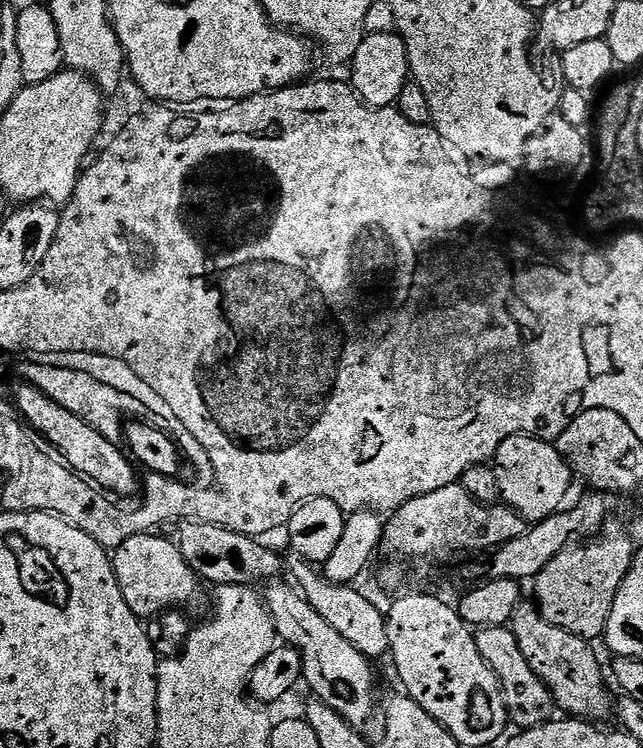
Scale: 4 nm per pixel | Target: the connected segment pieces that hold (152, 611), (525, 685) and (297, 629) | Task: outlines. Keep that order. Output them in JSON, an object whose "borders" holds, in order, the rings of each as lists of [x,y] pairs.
{"borders":[[[[145,534],[130,538],[122,547],[115,549],[111,557],[118,586],[126,598],[126,606],[141,618],[159,616],[160,613],[179,609],[180,604],[196,596],[198,577],[186,558],[176,549],[175,543],[160,534]]],[[[511,627],[481,628],[475,633],[478,654],[494,670],[494,674],[500,680],[502,694],[506,702],[509,721],[517,729],[533,728],[539,724],[545,724],[547,720],[557,715],[556,700],[552,697],[552,691],[530,670],[530,662],[518,650],[518,638],[514,638]]],[[[272,582],[267,585],[269,588],[268,596],[266,594],[266,605],[272,616],[277,637],[285,645],[297,648],[300,656],[304,659],[303,683],[305,685],[308,683],[309,690],[313,692],[311,695],[315,699],[323,701],[332,710],[342,714],[342,718],[346,718],[346,722],[364,726],[364,723],[371,718],[372,711],[375,708],[377,711],[378,708],[378,700],[376,704],[376,676],[372,673],[373,661],[361,654],[354,646],[350,646],[350,642],[346,642],[346,638],[342,638],[342,634],[338,634],[338,630],[334,630],[334,626],[330,626],[330,622],[326,622],[326,618],[322,618],[322,614],[318,614],[318,610],[314,610],[314,606],[310,606],[310,602],[299,588],[291,583],[288,583],[289,585],[276,583],[280,582]]]]}

